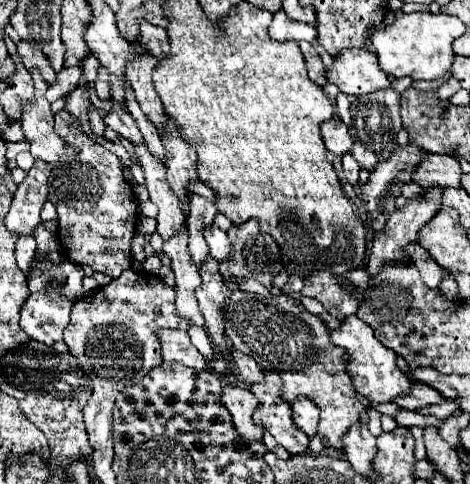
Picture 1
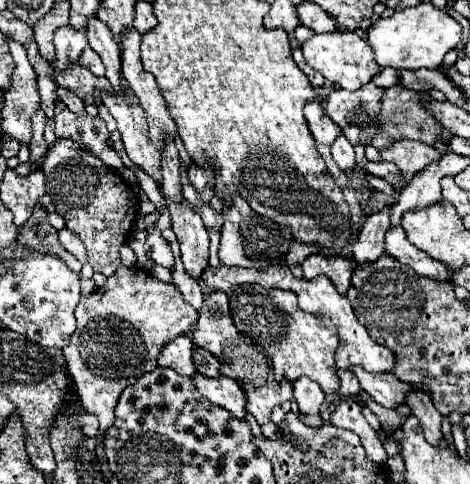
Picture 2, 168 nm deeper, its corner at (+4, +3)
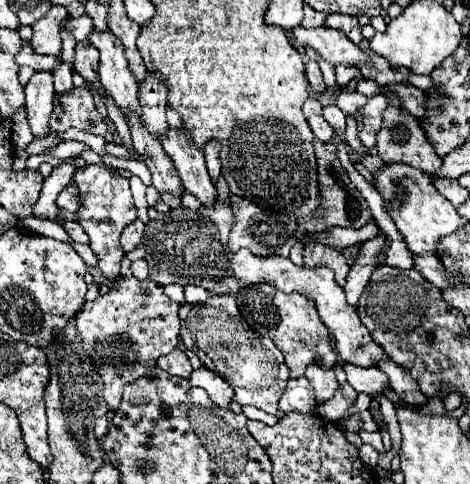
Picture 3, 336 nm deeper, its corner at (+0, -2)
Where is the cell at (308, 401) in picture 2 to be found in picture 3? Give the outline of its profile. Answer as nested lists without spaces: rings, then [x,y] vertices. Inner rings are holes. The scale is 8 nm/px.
[[[316,363],[306,367],[306,377],[308,377],[308,381],[312,383],[312,387],[316,391],[316,399],[318,401],[330,399],[334,395],[336,387],[338,387],[334,369],[324,369],[324,367],[318,367]]]

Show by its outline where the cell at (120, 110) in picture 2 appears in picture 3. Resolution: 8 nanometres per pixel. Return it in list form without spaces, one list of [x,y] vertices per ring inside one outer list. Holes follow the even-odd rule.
[[[92,31],[90,43],[100,51],[100,65],[98,65],[98,79],[106,93],[116,101],[124,117],[128,119],[130,111],[140,115],[138,103],[138,83],[134,73],[130,71],[124,55],[122,43],[118,43],[112,31]]]

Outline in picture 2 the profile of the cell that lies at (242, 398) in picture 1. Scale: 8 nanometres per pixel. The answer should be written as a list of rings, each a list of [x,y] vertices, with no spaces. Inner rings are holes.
[[[194,374],[194,384],[198,388],[198,392],[208,398],[210,402],[214,402],[216,406],[226,408],[228,412],[232,412],[238,420],[246,420],[246,394],[242,390],[242,386],[238,382],[234,382],[232,378],[220,376],[220,378],[206,378],[202,374]]]

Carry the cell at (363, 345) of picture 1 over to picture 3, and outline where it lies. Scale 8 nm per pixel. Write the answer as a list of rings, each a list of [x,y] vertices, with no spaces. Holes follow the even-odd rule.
[[[220,201],[214,203],[214,207],[200,207],[198,211],[192,209],[168,209],[166,213],[158,213],[156,219],[150,219],[150,223],[144,229],[144,237],[142,243],[146,245],[146,263],[148,263],[148,279],[156,281],[158,285],[170,285],[170,283],[178,283],[178,285],[200,285],[210,293],[224,293],[224,295],[236,295],[242,287],[254,285],[254,283],[270,283],[272,287],[290,293],[290,291],[298,291],[306,297],[312,297],[316,303],[316,309],[320,313],[320,319],[326,323],[326,327],[330,329],[330,333],[336,339],[336,349],[338,355],[344,363],[352,363],[358,367],[374,367],[386,353],[382,351],[382,347],[378,343],[374,343],[374,339],[370,337],[370,333],[366,331],[366,327],[362,325],[356,307],[346,303],[344,291],[342,287],[334,281],[334,271],[330,271],[328,267],[316,267],[316,269],[308,269],[308,267],[298,267],[294,265],[288,257],[280,257],[280,255],[270,255],[270,257],[258,257],[252,255],[250,251],[228,251],[228,229],[230,229],[230,207],[228,203]]]

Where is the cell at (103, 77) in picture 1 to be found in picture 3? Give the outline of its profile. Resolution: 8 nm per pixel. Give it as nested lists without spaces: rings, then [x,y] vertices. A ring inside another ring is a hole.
[[[78,43],[76,45],[74,69],[86,81],[98,81],[98,49],[92,43]]]

